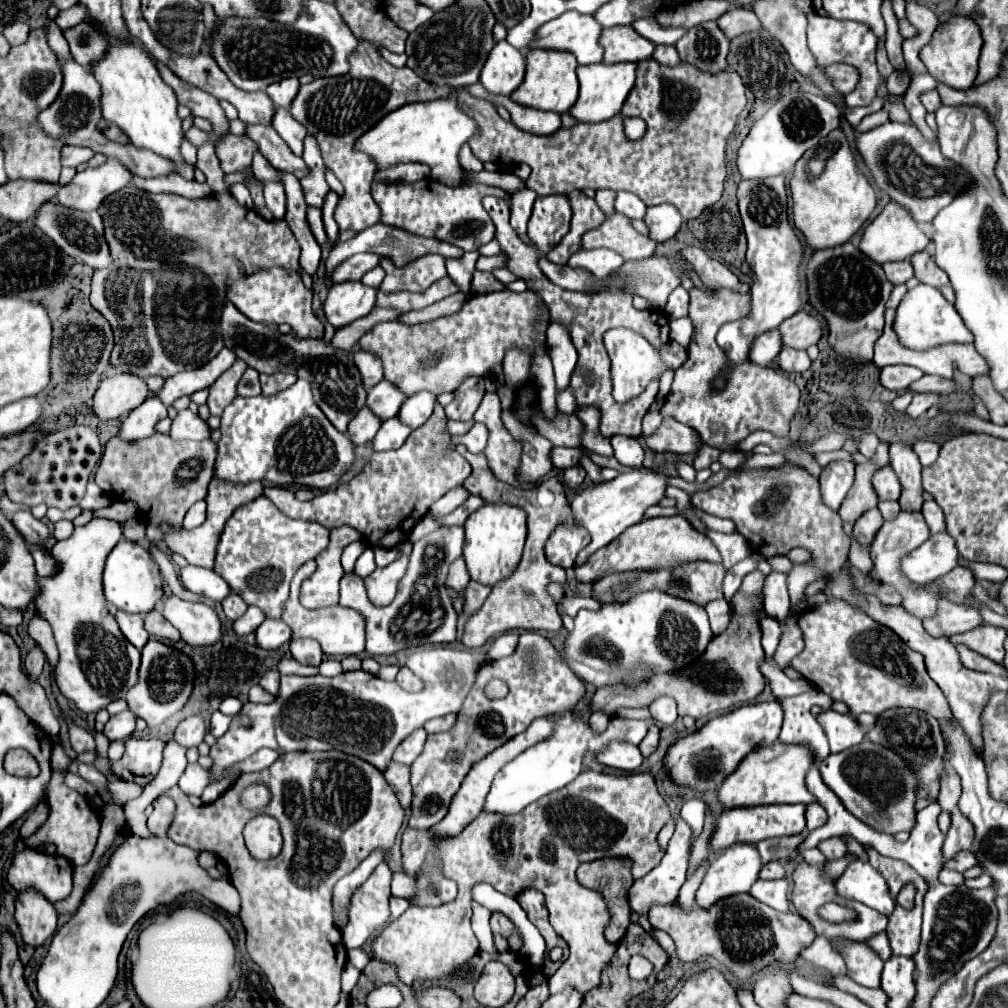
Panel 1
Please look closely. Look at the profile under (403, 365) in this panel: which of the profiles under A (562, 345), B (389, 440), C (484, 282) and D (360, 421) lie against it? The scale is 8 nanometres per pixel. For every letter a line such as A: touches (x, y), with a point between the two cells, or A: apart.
A: touches (546, 332)
B: apart
C: touches (488, 292)
D: apart

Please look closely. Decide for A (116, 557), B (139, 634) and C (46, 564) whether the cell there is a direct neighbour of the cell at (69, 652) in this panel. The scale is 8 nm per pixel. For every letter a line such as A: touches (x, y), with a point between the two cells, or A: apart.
A: touches (103, 571)
B: touches (118, 626)
C: touches (56, 565)

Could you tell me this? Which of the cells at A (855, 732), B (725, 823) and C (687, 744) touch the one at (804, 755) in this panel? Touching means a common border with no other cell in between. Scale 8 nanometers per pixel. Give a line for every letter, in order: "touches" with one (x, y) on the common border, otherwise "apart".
A: apart
B: touches (765, 804)
C: touches (743, 759)

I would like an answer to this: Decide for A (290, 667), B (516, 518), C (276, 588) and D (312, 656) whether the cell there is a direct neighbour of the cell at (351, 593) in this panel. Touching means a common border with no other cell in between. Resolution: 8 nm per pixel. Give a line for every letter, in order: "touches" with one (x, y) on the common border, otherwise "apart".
A: apart
B: touches (463, 540)
C: apart
D: apart

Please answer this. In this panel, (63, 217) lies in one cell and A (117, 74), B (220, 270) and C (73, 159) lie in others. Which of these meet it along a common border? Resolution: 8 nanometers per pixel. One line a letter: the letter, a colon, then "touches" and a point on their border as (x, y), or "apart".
A: apart
B: touches (106, 241)
C: apart

